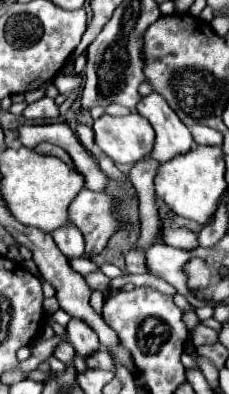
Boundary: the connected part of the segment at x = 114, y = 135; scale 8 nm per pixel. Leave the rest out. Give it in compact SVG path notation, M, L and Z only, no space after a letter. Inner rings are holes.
M139 113L125 117L103 115L93 123L95 145L115 163L137 163L153 149L155 133Z

